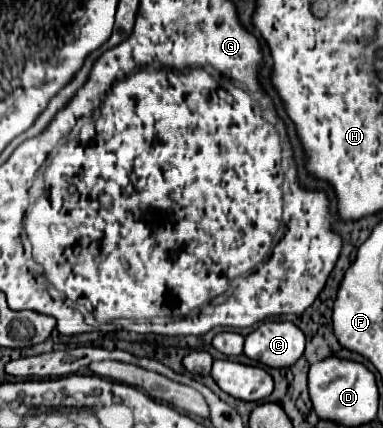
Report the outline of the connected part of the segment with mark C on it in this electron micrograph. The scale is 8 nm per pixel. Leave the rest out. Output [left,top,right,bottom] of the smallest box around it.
[243,322,305,368]

